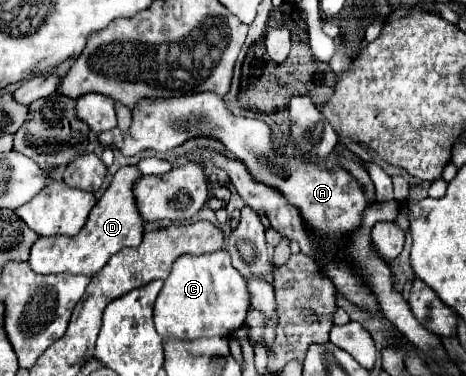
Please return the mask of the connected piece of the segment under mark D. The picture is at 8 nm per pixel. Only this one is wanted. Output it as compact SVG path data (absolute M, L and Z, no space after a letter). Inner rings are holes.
M124 166L120 168L102 198L96 202L96 206L90 210L90 216L86 220L86 226L76 236L50 236L40 238L34 242L30 250L28 264L38 274L82 274L82 276L94 276L98 270L104 268L104 264L110 260L112 254L116 254L122 248L138 248L142 234L144 234L144 220L138 214L132 184L142 174L136 166Z

